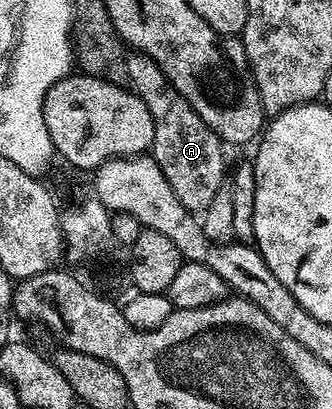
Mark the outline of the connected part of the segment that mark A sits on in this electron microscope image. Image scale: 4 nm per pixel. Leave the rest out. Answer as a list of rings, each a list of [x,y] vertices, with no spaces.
[[[132,52],[128,56],[127,66],[130,88],[145,103],[145,107],[149,107],[149,115],[153,115],[150,156],[154,157],[157,167],[161,167],[169,187],[173,189],[173,195],[177,195],[177,199],[191,213],[202,214],[209,203],[213,203],[213,195],[220,193],[225,185],[228,169],[227,157],[223,154],[224,142],[209,128],[205,119],[193,111],[185,95],[181,95],[181,91],[169,83],[165,71],[161,71],[153,59],[149,59],[146,54]]]

